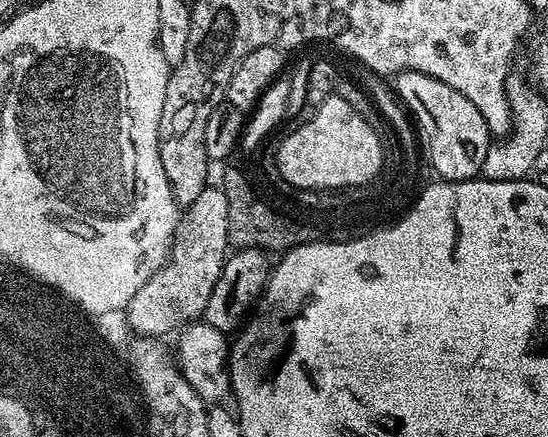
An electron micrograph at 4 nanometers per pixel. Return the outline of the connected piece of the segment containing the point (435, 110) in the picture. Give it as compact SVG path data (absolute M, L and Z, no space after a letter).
M400 71L395 77L395 83L396 98L415 120L420 138L425 138L425 143L429 146L429 163L441 174L438 176L442 180L455 183L478 178L491 144L483 113L479 113L479 109L475 109L475 105L467 101L467 97L459 93L459 89L451 89L451 85L443 85L443 81L427 77L427 73Z

